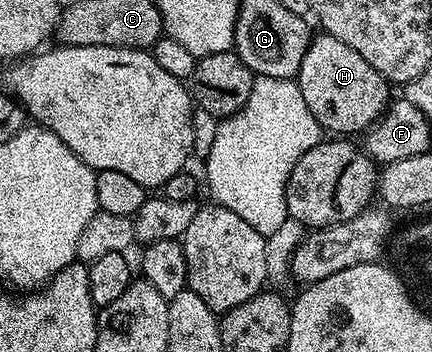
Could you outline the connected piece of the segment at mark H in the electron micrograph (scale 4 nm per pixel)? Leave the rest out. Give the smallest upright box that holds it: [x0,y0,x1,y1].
[297,33,389,137]

